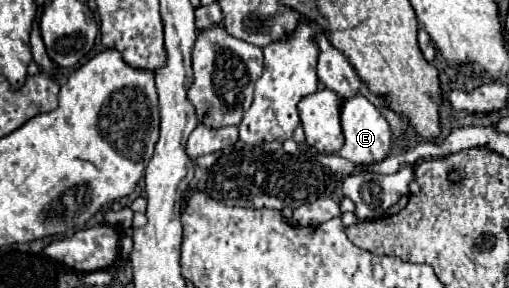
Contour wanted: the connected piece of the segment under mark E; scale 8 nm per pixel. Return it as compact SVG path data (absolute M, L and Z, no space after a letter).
M355 94L351 98L343 98L341 102L341 128L345 136L345 144L339 150L339 156L353 164L375 164L381 162L391 150L391 128L383 114L363 96Z

